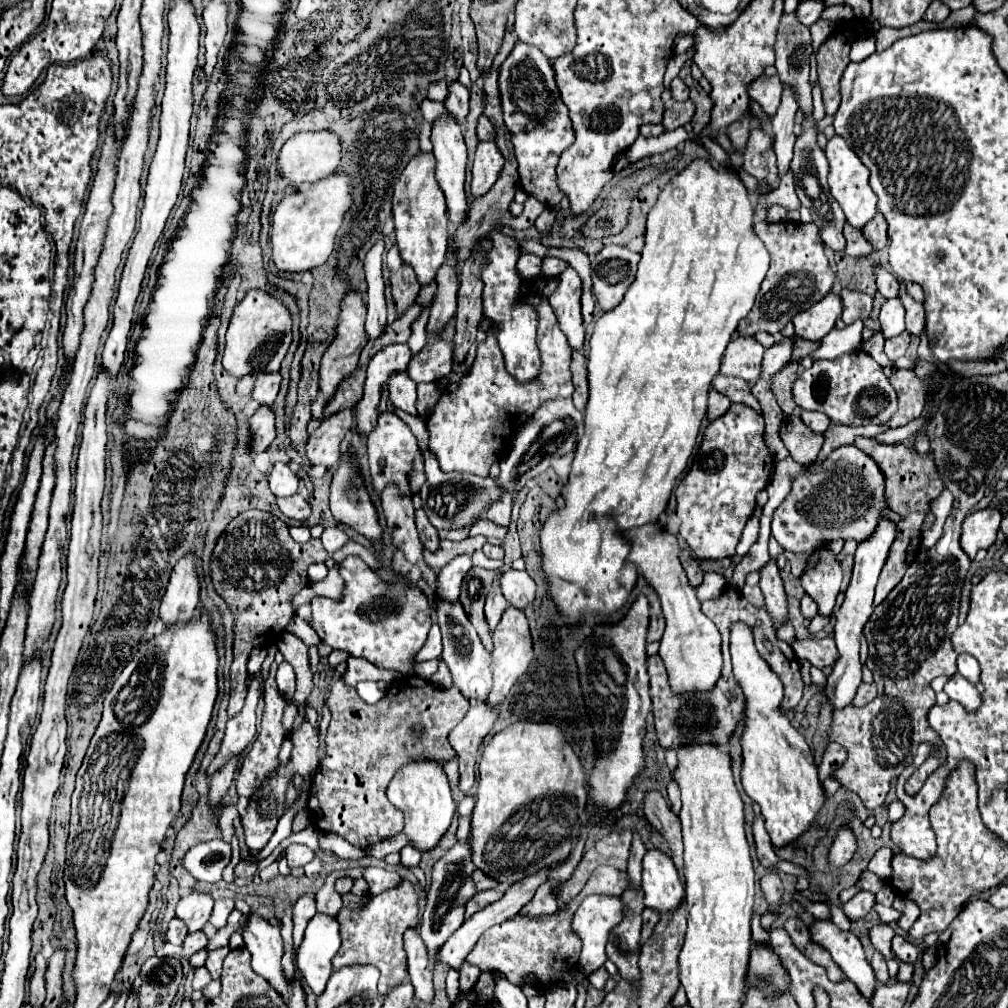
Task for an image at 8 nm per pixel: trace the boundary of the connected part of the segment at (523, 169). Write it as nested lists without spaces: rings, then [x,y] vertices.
[[[517,42],[513,52],[509,54],[509,58],[499,68],[499,92],[501,92],[501,104],[503,104],[503,120],[505,120],[507,130],[511,132],[513,150],[515,150],[515,156],[519,162],[521,188],[527,194],[531,194],[533,198],[537,198],[541,204],[545,204],[545,206],[549,204],[549,208],[553,208],[565,196],[565,194],[561,194],[561,190],[557,190],[555,168],[557,168],[561,154],[573,144],[575,134],[573,134],[573,126],[569,122],[569,110],[567,110],[565,102],[561,102],[561,94],[557,90],[551,62],[535,46],[527,46],[527,44]]]

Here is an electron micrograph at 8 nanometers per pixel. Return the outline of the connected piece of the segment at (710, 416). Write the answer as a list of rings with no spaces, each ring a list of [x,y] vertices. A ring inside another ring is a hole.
[[[711,390],[711,392],[709,392],[709,408],[707,408],[707,420],[709,420],[709,422],[717,420],[719,416],[723,416],[723,414],[729,410],[729,406],[731,406],[731,402],[729,402],[729,398],[727,398],[727,396],[723,396],[723,394],[719,394],[719,392]]]

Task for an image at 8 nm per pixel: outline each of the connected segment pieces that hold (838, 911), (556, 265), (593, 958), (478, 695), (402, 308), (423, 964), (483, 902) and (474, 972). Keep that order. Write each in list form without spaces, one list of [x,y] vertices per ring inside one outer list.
[[[832,907],[831,908],[832,913],[832,920],[833,922],[843,931],[850,930],[851,922],[850,920],[845,916],[842,909],[840,907]]]
[[[543,258],[543,276],[555,278],[555,276],[561,274],[561,270],[565,270],[565,266],[569,266],[565,260],[559,260],[559,258]]]
[[[587,896],[573,916],[573,930],[583,940],[579,970],[591,974],[607,960],[605,944],[609,932],[621,922],[621,900],[609,896]]]
[[[437,600],[437,616],[439,616],[441,634],[443,634],[441,658],[451,672],[453,686],[457,686],[467,700],[485,700],[491,690],[491,664],[493,662],[489,658],[489,652],[481,644],[473,624],[465,616],[463,606],[461,604],[445,604],[445,602]]]
[[[405,264],[401,266],[401,270],[397,274],[391,276],[391,294],[393,294],[397,316],[403,316],[415,304],[419,288],[421,286],[417,286],[413,270]]]
[[[409,928],[405,932],[405,952],[407,952],[407,972],[409,980],[415,986],[415,998],[429,1004],[433,1000],[433,964],[429,962],[425,944],[417,930]]]
[[[495,888],[495,890],[485,890],[485,892],[477,892],[477,894],[473,896],[473,900],[467,902],[467,912],[465,912],[465,914],[471,916],[473,912],[477,912],[477,910],[489,906],[491,902],[495,902],[495,900],[501,898],[501,896],[503,896],[503,892],[501,892],[499,888]]]
[[[463,962],[461,968],[459,968],[459,984],[461,984],[461,990],[463,992],[469,992],[473,988],[473,984],[477,982],[479,978],[479,972],[477,968],[473,968],[469,962]]]

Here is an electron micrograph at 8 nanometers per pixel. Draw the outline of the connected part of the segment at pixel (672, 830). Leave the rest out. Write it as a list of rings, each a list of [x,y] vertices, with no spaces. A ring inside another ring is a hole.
[[[647,792],[647,796],[645,796],[645,818],[667,840],[667,844],[671,848],[671,860],[679,872],[681,884],[685,884],[683,862],[681,862],[681,850],[683,850],[681,822],[677,822],[677,816],[671,812],[671,808],[667,806],[665,798],[659,792]]]

